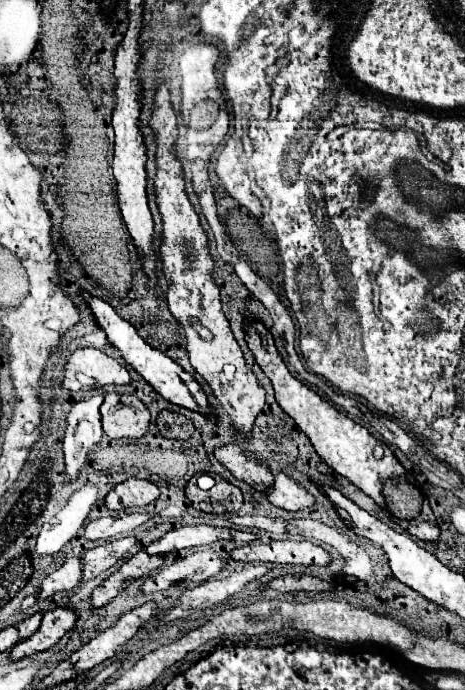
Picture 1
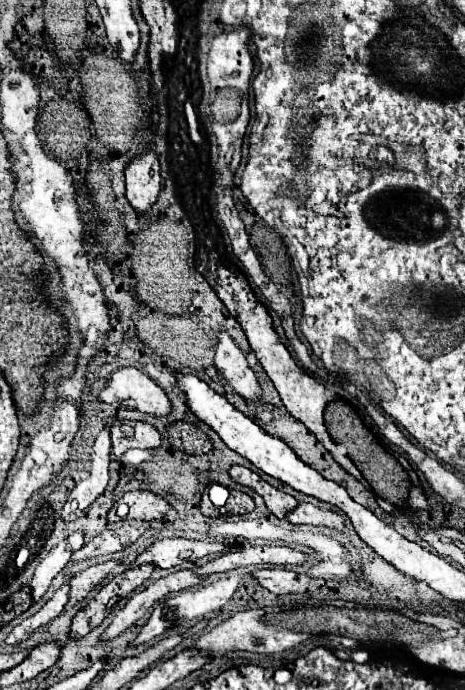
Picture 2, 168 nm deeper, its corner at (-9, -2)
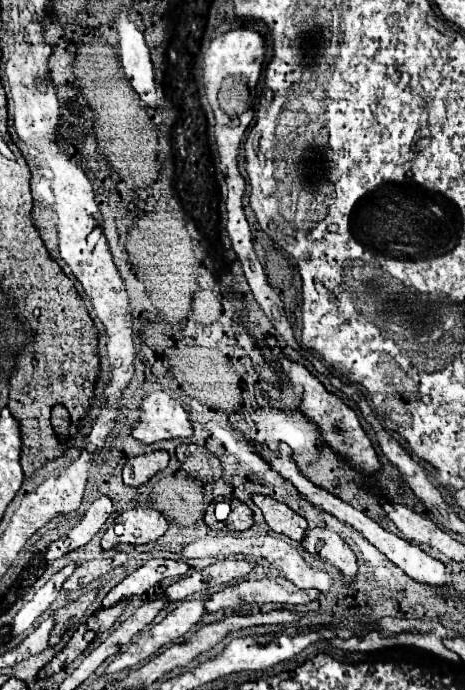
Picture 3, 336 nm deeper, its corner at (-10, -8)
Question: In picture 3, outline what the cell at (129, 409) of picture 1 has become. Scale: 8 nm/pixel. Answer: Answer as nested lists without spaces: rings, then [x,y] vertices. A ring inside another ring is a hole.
[[[165,450],[133,456],[123,466],[123,482],[129,486],[145,484],[149,478],[153,478],[167,464],[169,464],[169,454]]]

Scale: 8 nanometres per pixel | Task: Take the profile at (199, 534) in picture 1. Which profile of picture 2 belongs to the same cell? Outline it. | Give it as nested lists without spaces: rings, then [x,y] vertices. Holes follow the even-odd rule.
[[[166,538],[160,542],[154,542],[148,550],[144,550],[136,560],[134,568],[142,564],[152,564],[156,568],[174,568],[186,560],[196,560],[206,554],[216,552],[216,542],[198,542],[198,540],[186,540],[186,538]]]

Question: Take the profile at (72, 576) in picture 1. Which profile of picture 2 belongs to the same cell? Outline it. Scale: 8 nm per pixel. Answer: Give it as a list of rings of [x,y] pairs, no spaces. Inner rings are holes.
[[[64,584],[62,588],[58,588],[58,590],[54,592],[54,596],[38,610],[32,618],[28,618],[30,630],[36,632],[38,628],[50,624],[50,620],[54,620],[54,618],[64,610],[66,602],[68,602],[68,584]]]

